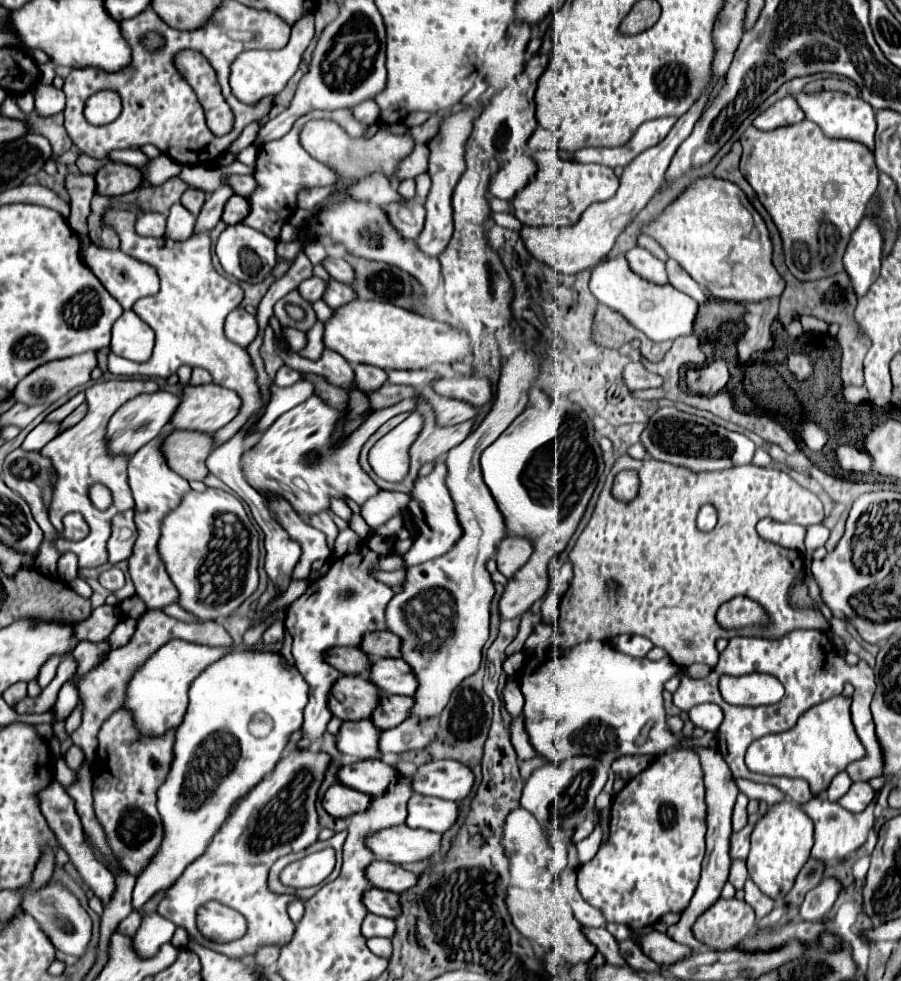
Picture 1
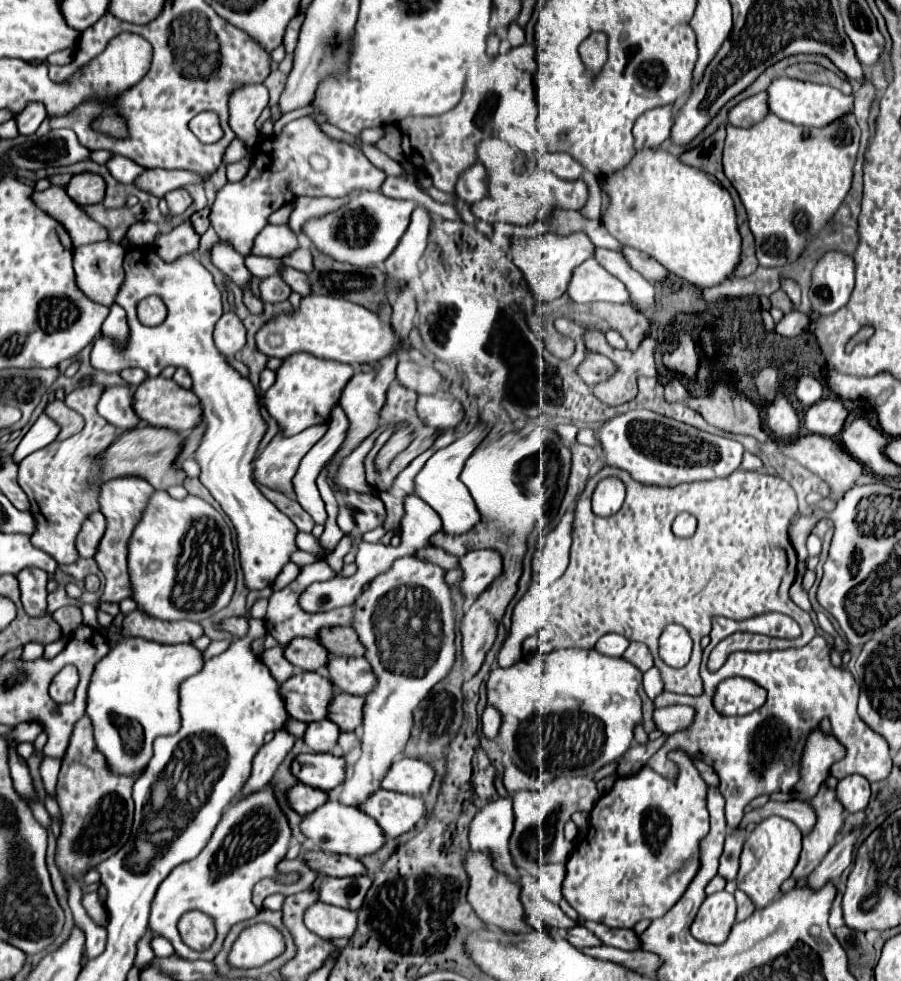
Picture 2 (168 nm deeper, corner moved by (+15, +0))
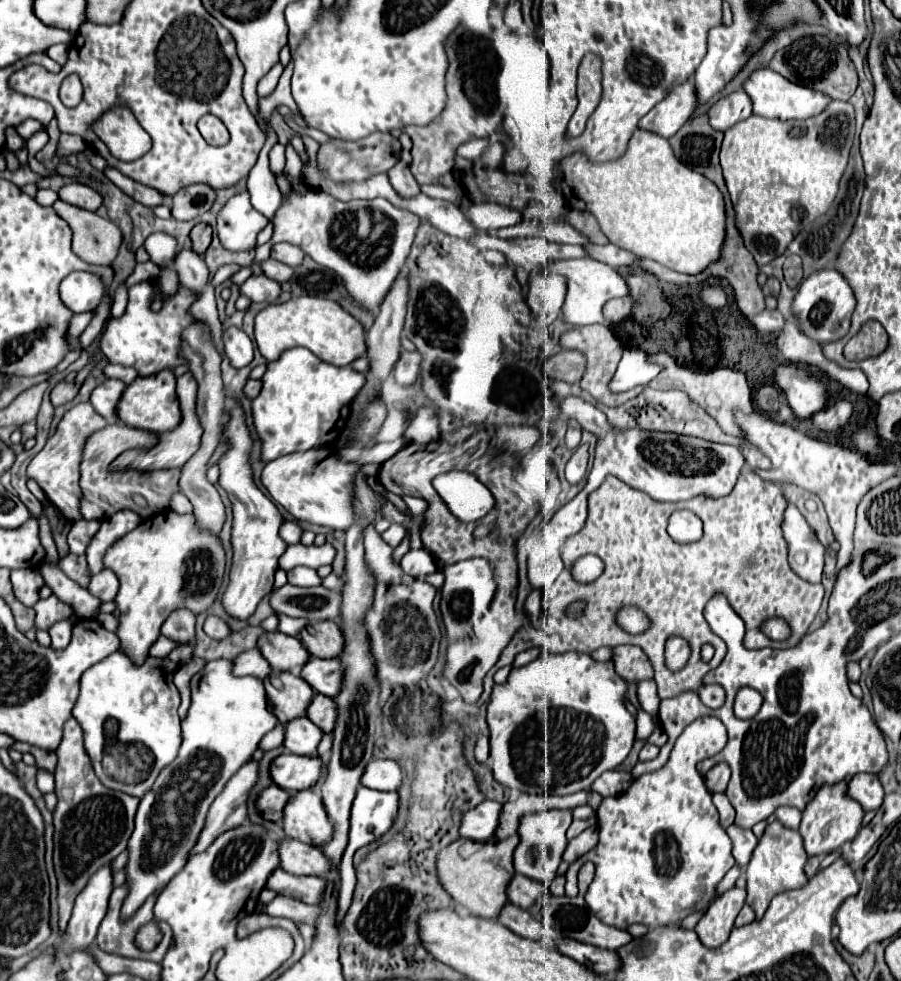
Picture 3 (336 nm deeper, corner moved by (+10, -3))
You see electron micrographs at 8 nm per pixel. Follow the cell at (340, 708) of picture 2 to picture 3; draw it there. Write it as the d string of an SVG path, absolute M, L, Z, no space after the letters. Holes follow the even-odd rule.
M317 695L309 705L307 717L317 723L317 727L321 727L325 733L333 733L337 725L337 703L327 695Z

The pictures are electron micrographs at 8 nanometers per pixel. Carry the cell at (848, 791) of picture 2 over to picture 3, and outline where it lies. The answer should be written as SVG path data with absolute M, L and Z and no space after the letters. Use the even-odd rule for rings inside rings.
M861 773L849 781L849 797L853 797L863 811L879 809L883 803L883 787L877 775Z

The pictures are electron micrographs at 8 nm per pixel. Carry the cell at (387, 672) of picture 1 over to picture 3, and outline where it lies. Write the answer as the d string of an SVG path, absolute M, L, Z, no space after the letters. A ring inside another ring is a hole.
M311 657L305 663L301 677L307 679L307 683L315 687L317 693L335 697L343 689L343 663L339 659Z

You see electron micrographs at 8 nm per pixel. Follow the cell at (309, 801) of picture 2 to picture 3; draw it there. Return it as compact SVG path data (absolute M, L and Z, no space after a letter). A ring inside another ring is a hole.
M271 785L261 793L261 797L257 801L257 807L259 807L259 811L263 811L265 819L281 821L283 819L283 809L289 803L289 799L291 799L291 795L287 791L283 791L277 785Z

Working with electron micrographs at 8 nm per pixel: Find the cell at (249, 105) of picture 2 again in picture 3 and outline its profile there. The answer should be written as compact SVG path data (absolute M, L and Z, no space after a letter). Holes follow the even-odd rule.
M277 63L277 65L271 69L271 73L269 73L265 79L261 79L261 85L259 85L259 95L261 95L261 97L269 97L269 95L275 91L283 69L285 69L285 67L283 67L281 63Z

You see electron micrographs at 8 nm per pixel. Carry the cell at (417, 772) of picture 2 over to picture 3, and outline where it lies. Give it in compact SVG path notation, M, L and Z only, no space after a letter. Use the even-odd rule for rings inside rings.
M379 759L371 761L361 777L361 785L377 791L399 791L405 781L405 771L397 761Z

